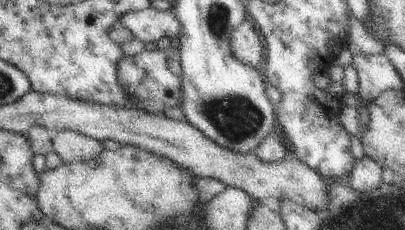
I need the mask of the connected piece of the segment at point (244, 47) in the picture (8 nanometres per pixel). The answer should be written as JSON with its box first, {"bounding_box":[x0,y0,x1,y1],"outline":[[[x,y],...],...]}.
{"bounding_box":[230,18,263,68],"outline":[[[246,18],[234,28],[230,36],[230,48],[232,48],[232,56],[255,68],[262,60],[263,46],[253,25],[253,22]]]}

